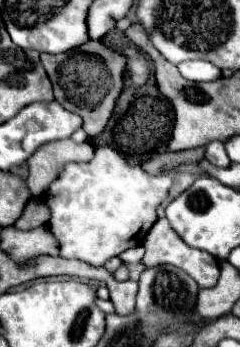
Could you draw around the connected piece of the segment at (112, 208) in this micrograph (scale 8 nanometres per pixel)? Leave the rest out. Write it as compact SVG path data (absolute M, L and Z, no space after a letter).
M109 145L97 147L94 155L91 161L81 163L81 165L67 163L61 177L51 183L47 197L52 198L45 198L45 203L51 209L49 227L61 245L59 255L65 259L81 259L97 267L97 265L107 263L111 257L117 257L125 249L143 243L147 231L157 221L157 207L167 197L173 185L173 177L171 173L149 175L147 171L141 169L141 165L129 165L122 153Z

